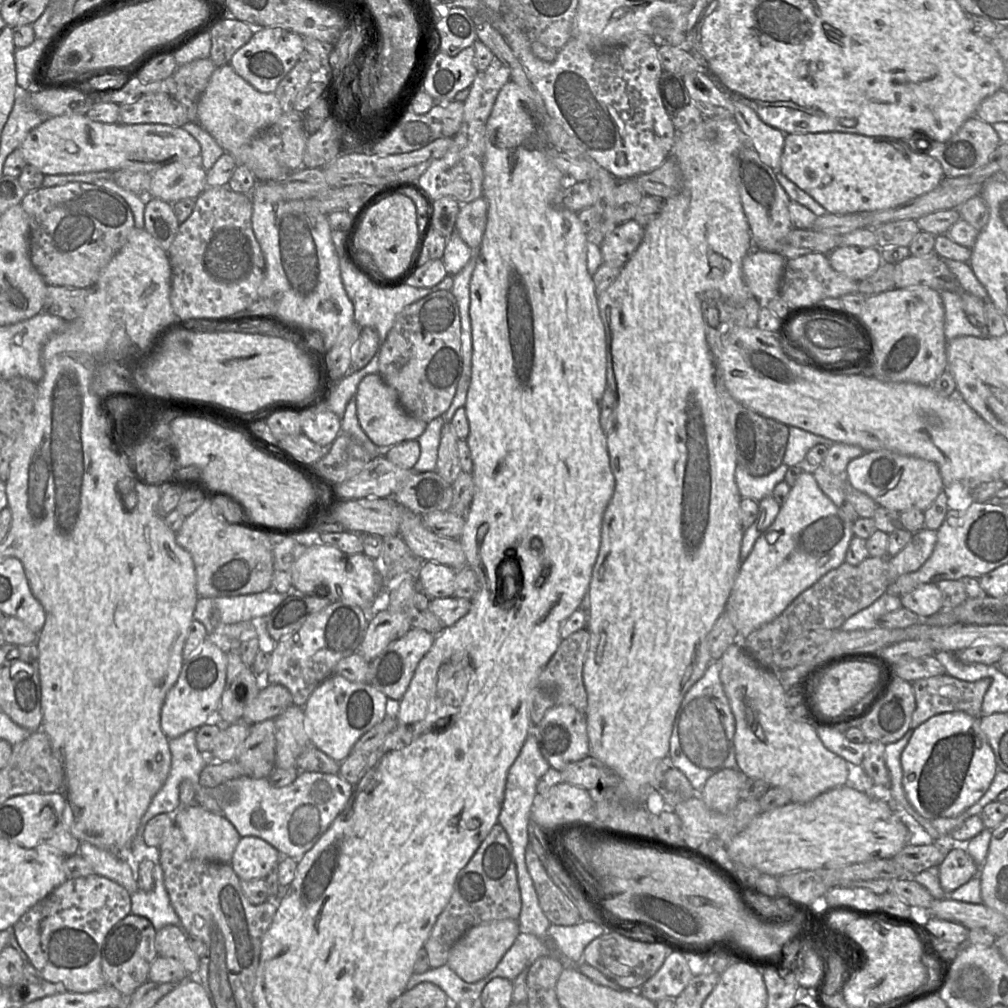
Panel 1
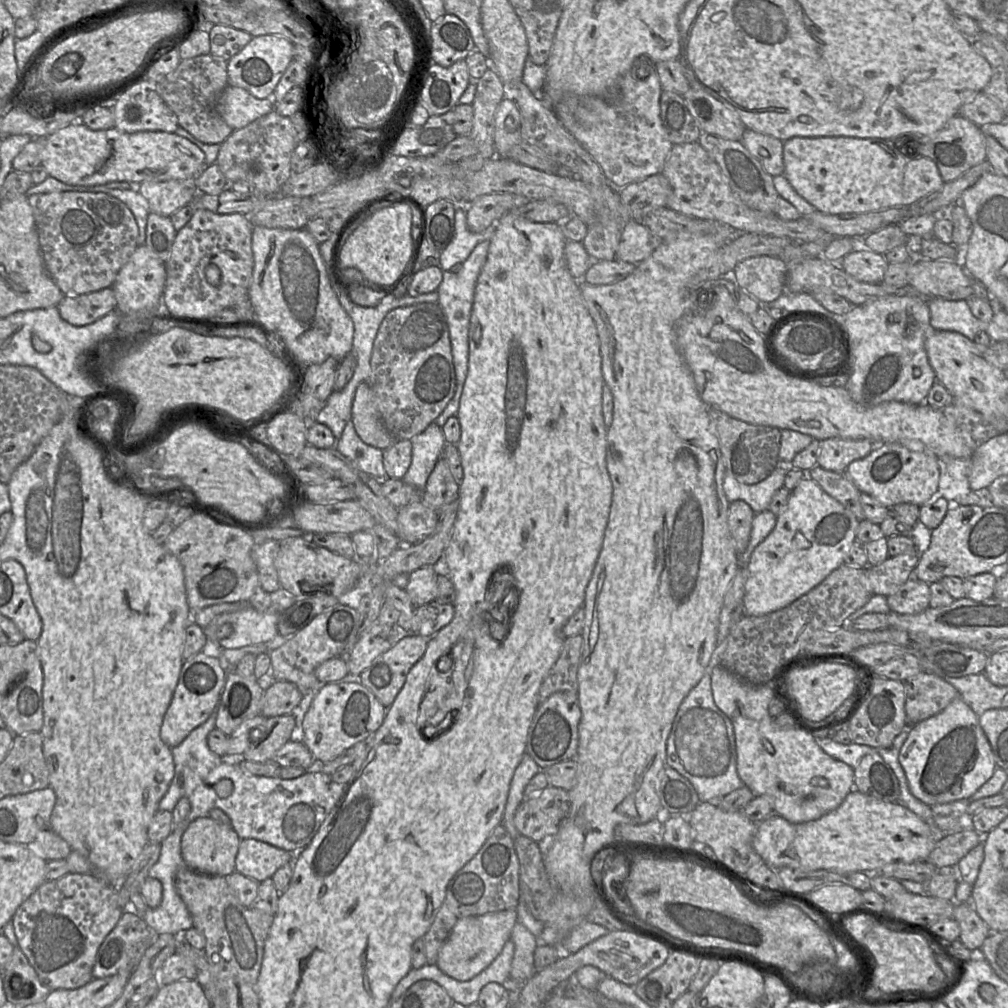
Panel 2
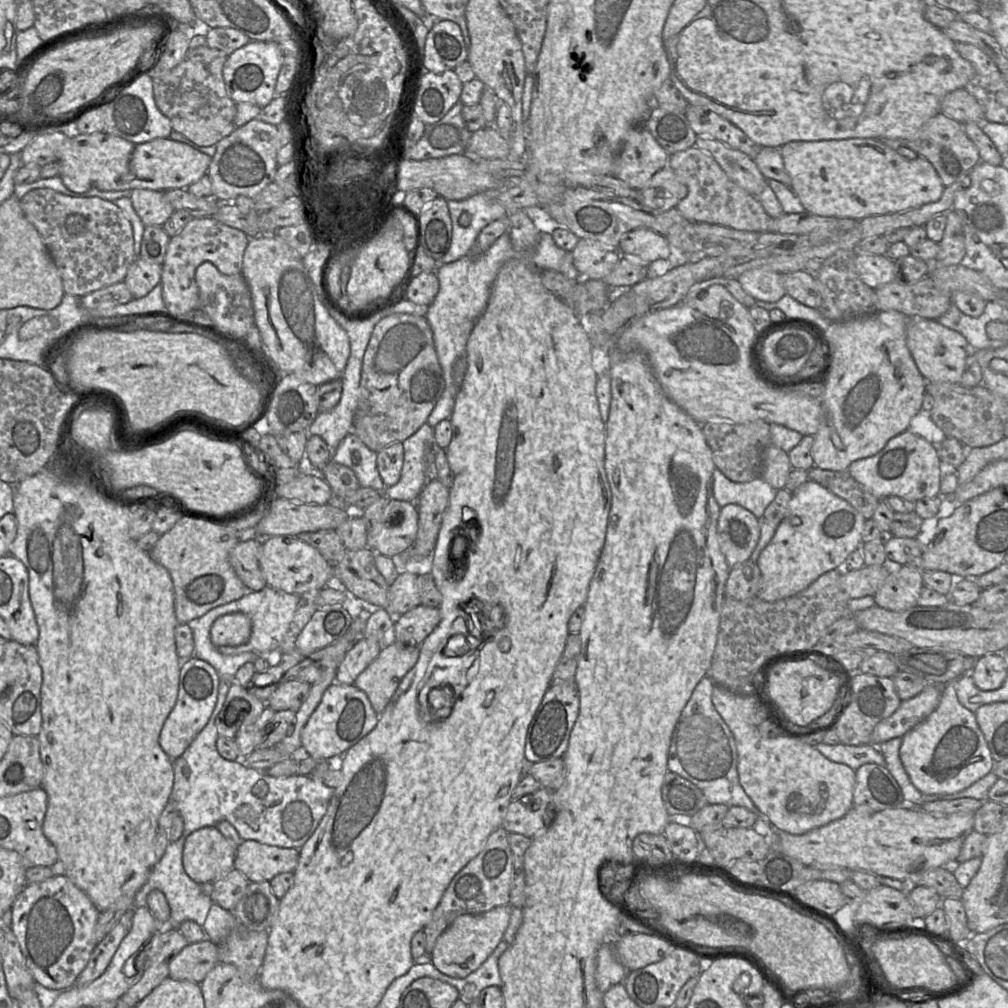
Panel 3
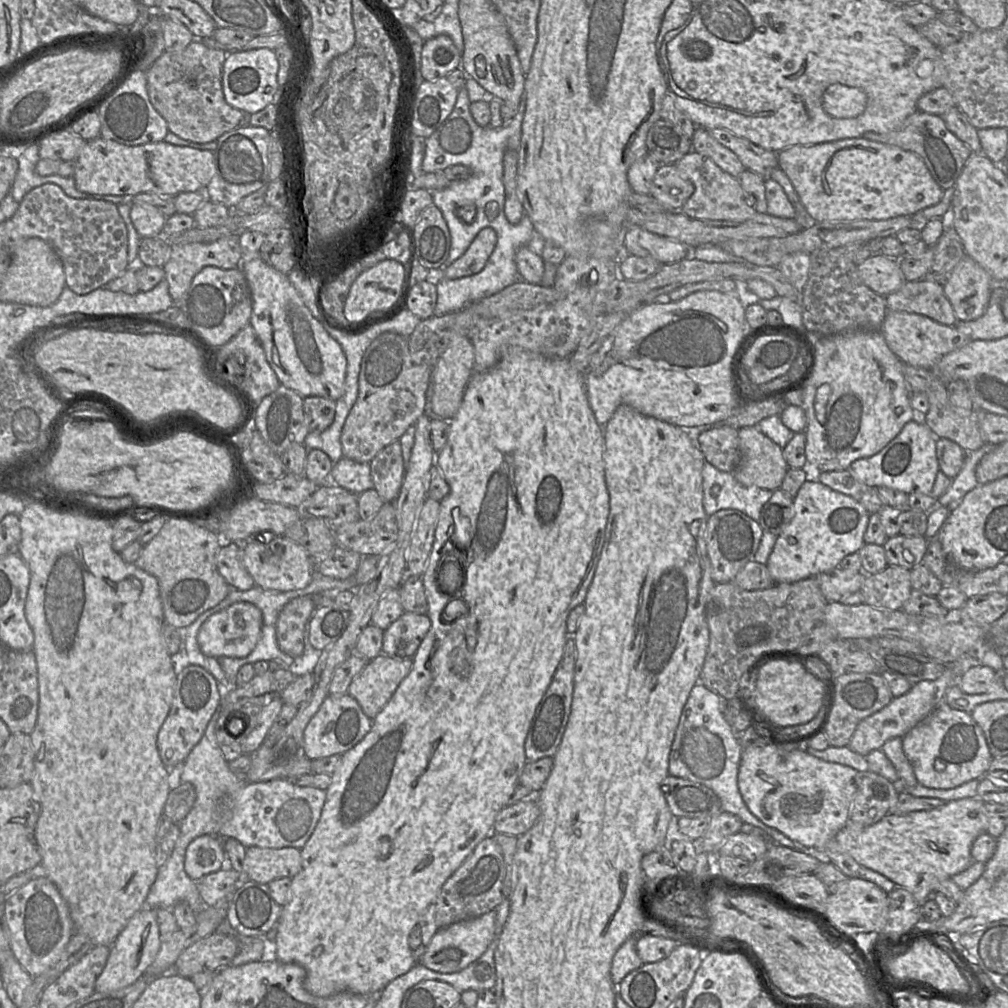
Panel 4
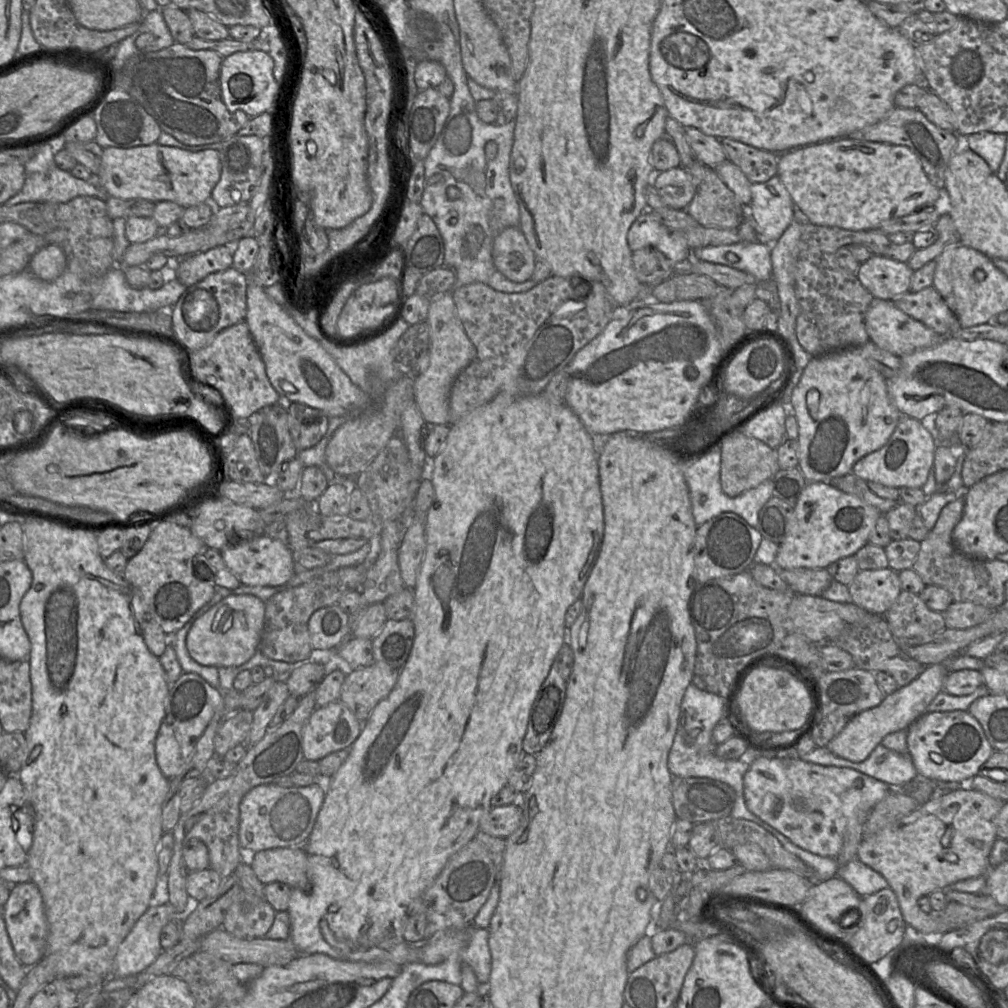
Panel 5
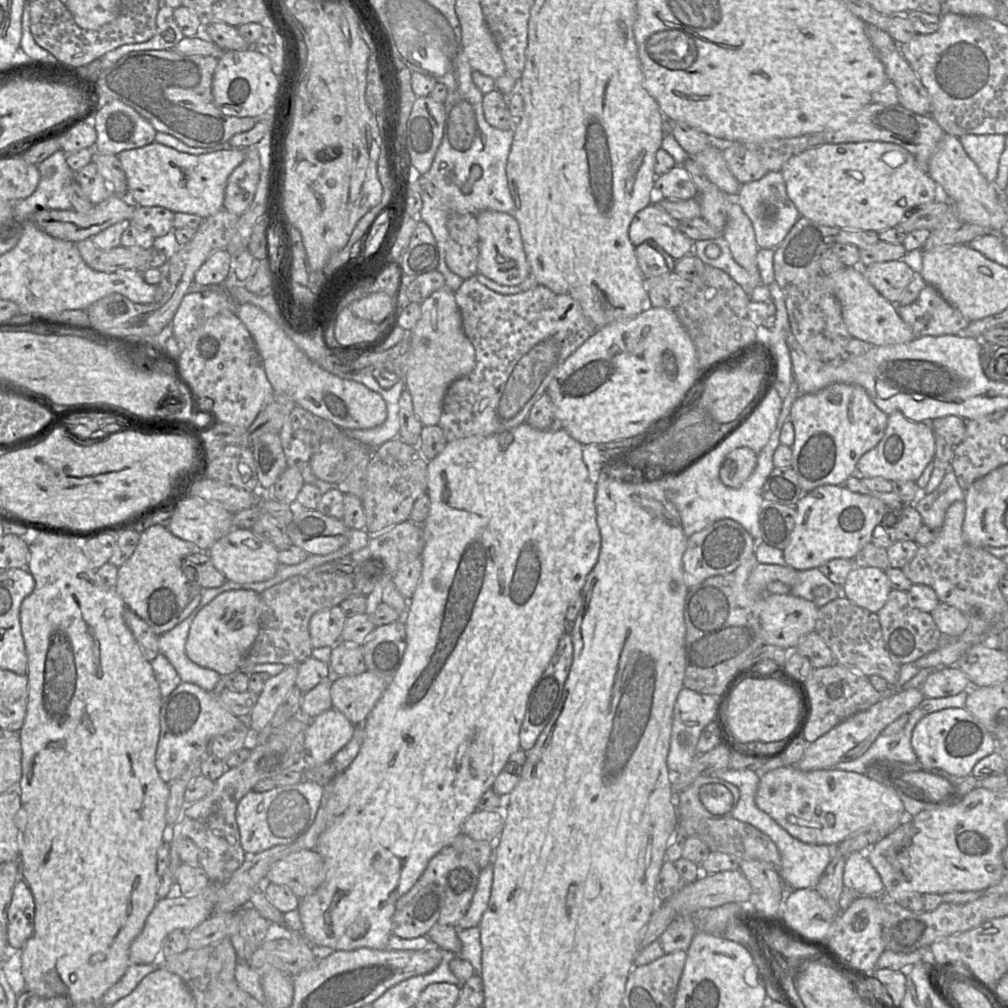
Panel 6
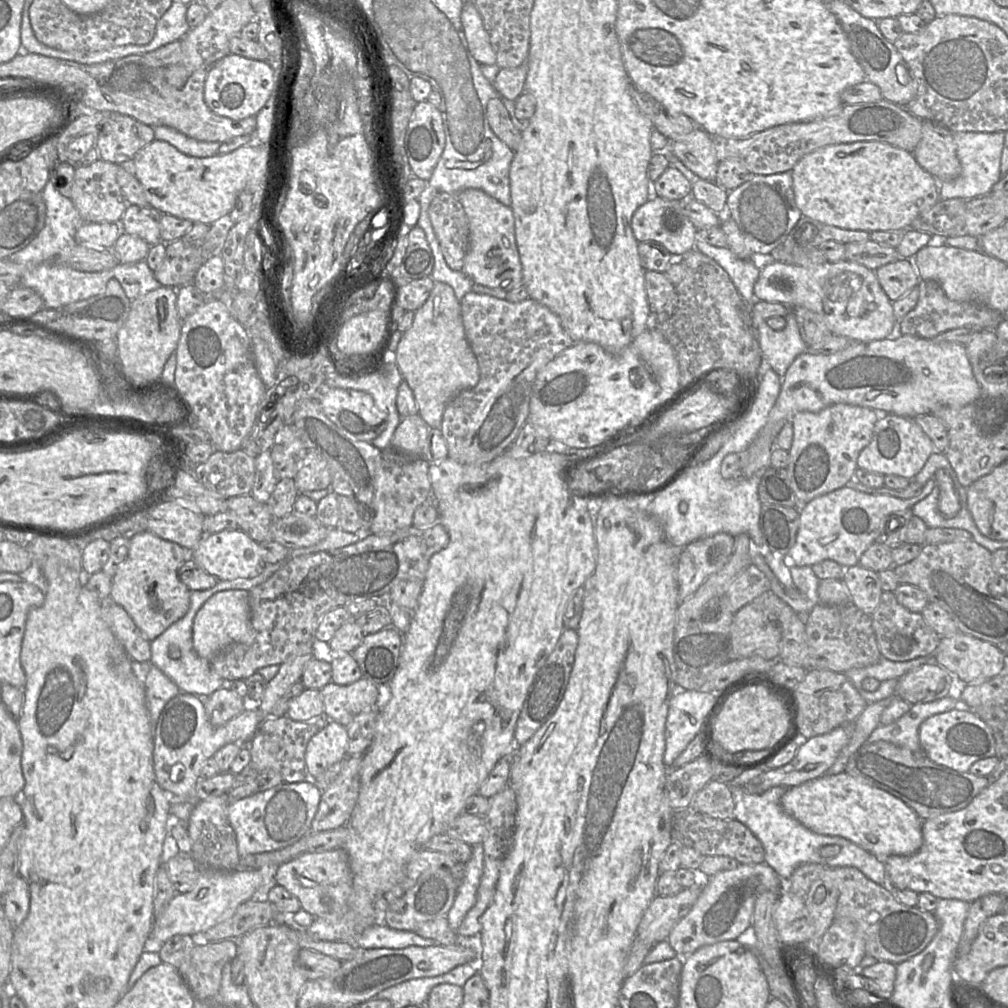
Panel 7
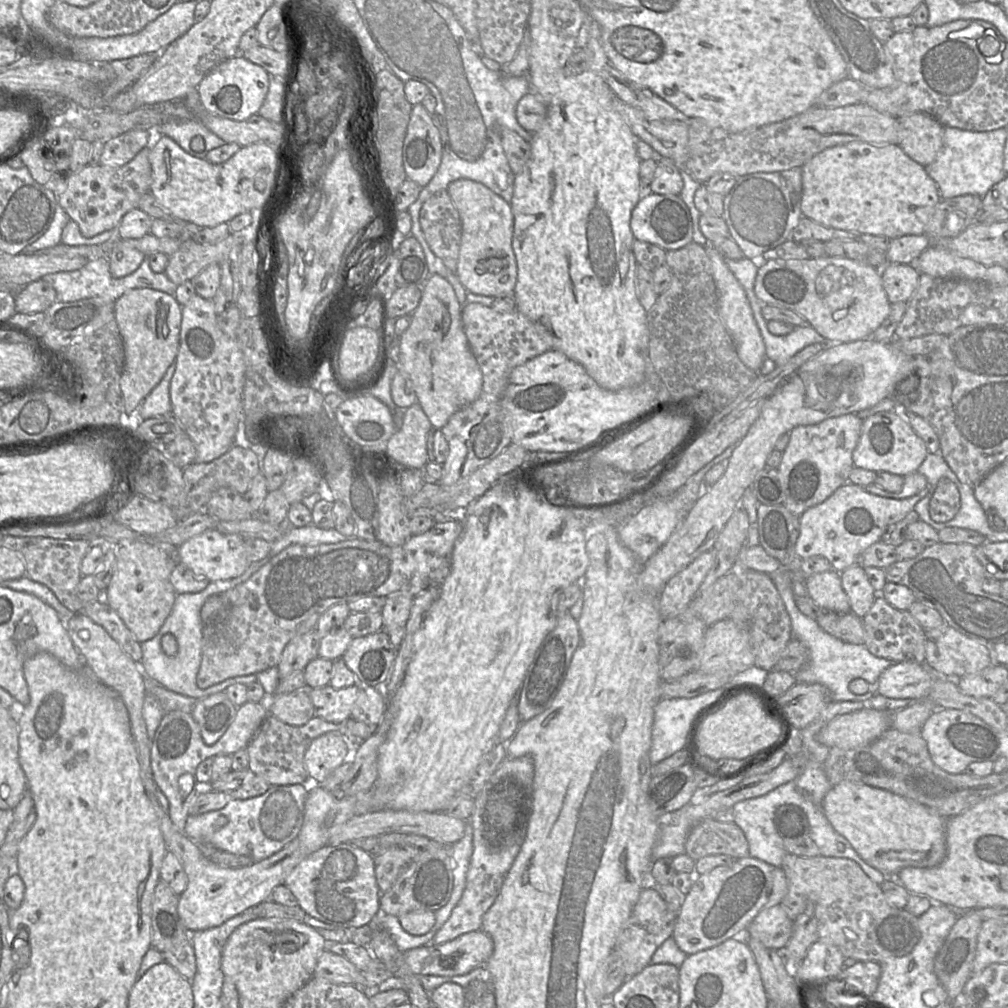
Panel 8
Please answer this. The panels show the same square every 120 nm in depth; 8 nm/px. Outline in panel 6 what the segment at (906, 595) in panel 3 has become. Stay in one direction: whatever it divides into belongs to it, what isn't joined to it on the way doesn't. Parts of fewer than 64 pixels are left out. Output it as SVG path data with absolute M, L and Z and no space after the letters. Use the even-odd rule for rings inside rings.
M854 567L842 586L843 596L870 612L877 613L886 604L892 590L884 570L876 567Z

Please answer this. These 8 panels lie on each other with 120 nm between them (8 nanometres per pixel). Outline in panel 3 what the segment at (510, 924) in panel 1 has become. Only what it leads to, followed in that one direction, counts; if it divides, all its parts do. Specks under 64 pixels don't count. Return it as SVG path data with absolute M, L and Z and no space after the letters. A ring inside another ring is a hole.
M502 905L482 914L463 914L438 937L430 955L433 965L443 974L463 979L476 971L503 939L509 925L512 906Z

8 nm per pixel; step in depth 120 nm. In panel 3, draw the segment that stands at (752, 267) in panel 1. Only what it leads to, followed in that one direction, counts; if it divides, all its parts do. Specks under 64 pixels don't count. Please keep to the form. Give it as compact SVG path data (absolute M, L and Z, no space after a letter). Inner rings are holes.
M755 268L743 272L737 280L755 300L774 303L786 294L782 274L774 271Z

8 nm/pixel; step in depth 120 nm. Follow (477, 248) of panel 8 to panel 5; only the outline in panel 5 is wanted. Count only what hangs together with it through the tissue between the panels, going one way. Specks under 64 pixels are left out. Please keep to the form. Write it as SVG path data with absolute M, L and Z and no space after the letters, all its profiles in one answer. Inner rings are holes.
M519 227L505 228L494 238L492 260L498 272L517 283L531 278L536 263L535 254Z

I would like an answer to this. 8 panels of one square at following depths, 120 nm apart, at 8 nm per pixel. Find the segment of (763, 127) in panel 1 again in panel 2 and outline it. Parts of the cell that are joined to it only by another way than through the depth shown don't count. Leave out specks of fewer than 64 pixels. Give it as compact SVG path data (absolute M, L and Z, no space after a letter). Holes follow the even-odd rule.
M746 128L740 142L759 160L768 174L772 177L783 175L783 141Z

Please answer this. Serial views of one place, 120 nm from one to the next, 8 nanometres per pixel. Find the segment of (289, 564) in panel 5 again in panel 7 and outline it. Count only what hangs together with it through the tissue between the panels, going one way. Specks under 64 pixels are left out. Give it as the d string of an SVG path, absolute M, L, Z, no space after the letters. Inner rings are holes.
M240 529L223 530L213 534L206 534L195 549L188 552L190 558L219 581L254 578L264 568L260 555L260 544Z

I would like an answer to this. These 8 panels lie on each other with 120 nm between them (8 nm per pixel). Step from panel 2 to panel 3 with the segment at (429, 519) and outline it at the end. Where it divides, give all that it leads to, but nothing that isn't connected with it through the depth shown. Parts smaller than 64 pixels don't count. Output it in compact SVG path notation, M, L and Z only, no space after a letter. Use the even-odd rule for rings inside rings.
M388 500L380 521L367 532L367 547L386 557L409 549L418 531L418 510L415 502Z

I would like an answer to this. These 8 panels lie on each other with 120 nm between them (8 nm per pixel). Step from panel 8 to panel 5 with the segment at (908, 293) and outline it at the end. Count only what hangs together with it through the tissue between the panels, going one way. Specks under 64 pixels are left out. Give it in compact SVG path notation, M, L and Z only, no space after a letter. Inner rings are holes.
M872 254L860 264L855 274L874 298L894 300L911 291L913 273L907 262Z

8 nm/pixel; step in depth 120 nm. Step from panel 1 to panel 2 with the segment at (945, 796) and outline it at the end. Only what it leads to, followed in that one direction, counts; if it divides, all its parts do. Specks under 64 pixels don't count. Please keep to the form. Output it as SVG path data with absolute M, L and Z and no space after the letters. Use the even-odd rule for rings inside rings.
M957 697L938 714L908 727L908 738L900 749L899 763L910 792L924 804L934 806L969 798L992 777L997 766L978 717L961 697Z

